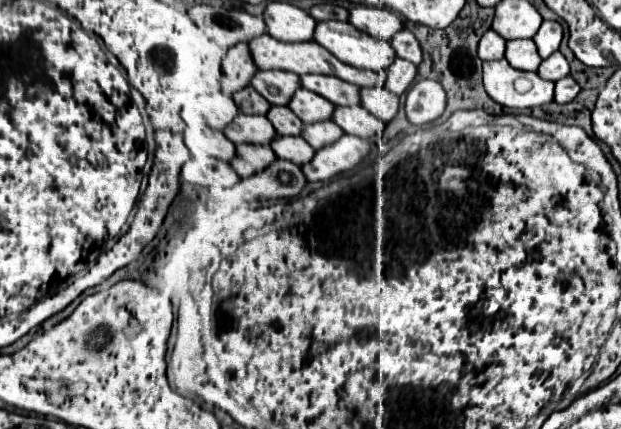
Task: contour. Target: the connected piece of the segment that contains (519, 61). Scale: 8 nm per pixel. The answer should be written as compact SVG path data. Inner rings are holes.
M514 39L506 43L506 59L518 71L538 71L542 59L532 39Z

